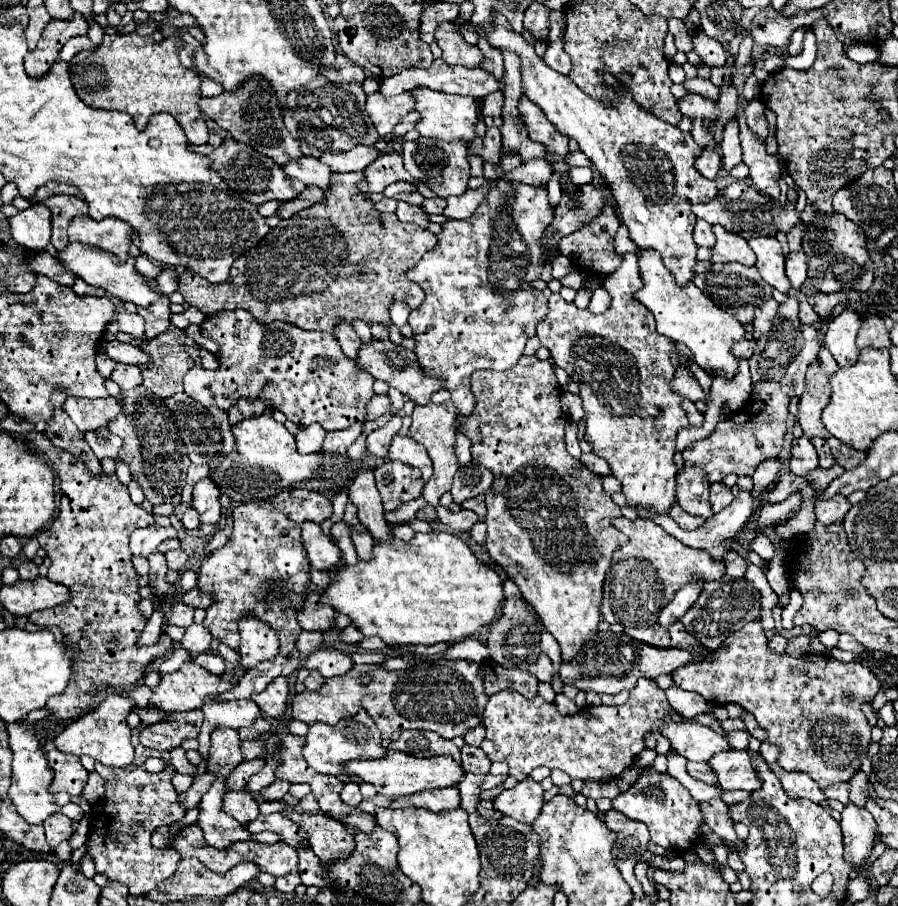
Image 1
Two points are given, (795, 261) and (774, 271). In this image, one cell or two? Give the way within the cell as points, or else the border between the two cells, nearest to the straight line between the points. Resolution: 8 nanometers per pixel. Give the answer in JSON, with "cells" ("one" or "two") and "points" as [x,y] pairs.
{"cells":"two","points":[[785,257],[786,276],[788,276],[789,283],[791,283],[792,288]]}

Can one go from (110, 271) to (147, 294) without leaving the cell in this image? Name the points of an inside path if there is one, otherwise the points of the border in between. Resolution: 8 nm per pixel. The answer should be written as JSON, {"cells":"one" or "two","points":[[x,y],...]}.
{"cells":"one","points":[[127,287]]}

